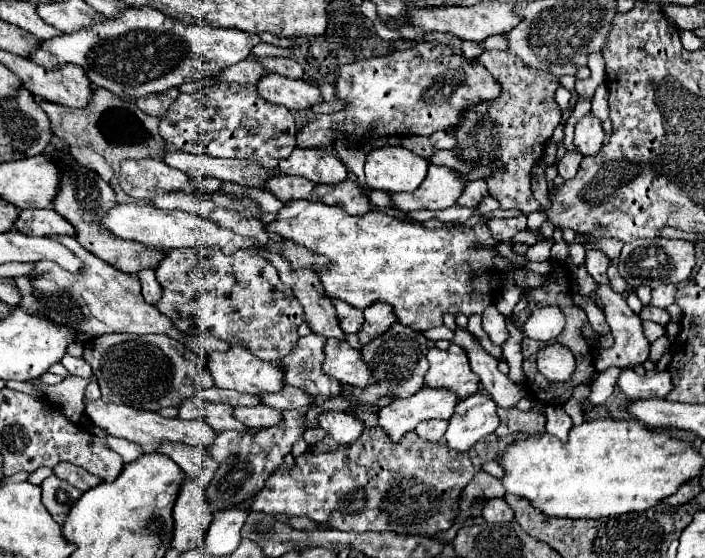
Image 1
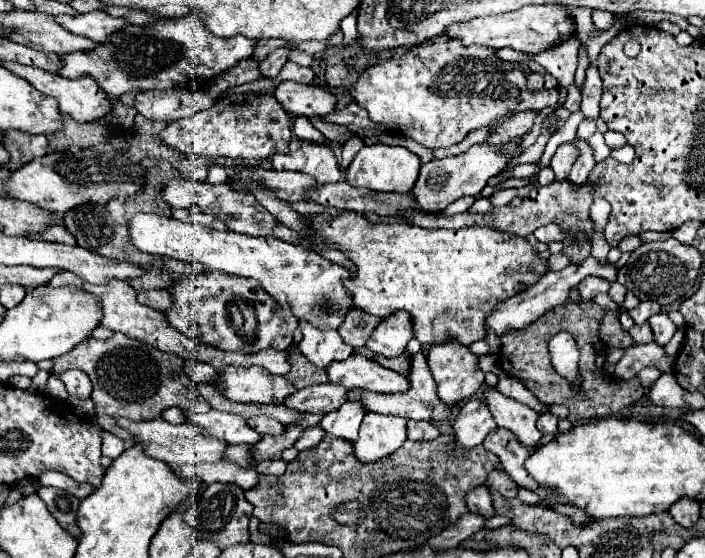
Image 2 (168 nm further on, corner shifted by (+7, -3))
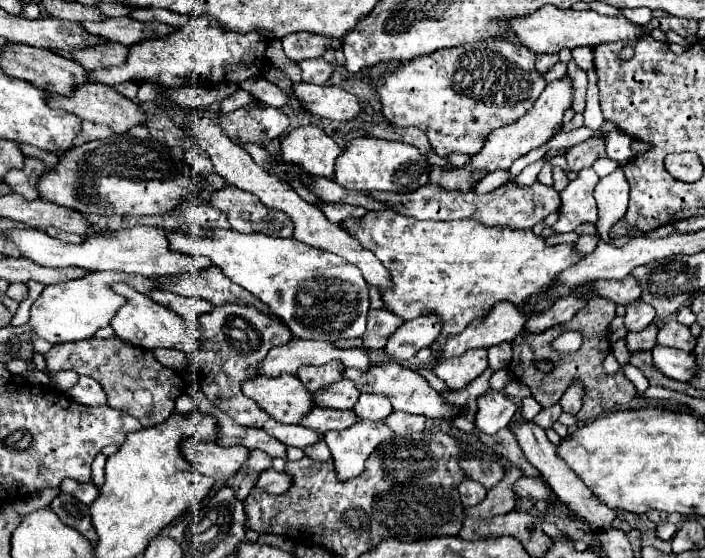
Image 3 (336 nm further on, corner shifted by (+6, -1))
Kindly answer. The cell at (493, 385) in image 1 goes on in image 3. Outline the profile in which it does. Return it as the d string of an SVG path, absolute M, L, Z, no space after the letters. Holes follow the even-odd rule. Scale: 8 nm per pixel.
M520 419L520 421L512 421L510 423L510 431L516 435L516 441L520 445L520 449L524 451L526 459L544 475L546 483L552 487L552 491L582 519L586 521L592 529L602 529L606 527L610 521L614 521L616 517L616 511L608 509L604 503L600 503L592 491L576 477L574 471L570 471L570 467L556 455L556 445L550 443L550 439L546 437L544 429L538 427L534 421L526 421L526 419Z

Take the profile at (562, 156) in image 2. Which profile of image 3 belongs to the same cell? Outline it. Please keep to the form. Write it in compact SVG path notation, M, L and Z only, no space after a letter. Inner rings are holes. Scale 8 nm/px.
M588 139L584 143L578 143L570 149L566 149L566 153L564 153L570 171L580 171L584 167L590 167L596 159L600 159L604 155L606 155L606 151L604 151L602 139Z

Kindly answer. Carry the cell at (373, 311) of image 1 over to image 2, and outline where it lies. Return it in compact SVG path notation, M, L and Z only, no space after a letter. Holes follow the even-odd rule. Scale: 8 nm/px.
M399 311L387 319L383 325L375 329L371 341L367 341L367 349L383 355L383 357L399 357L407 351L407 343L413 339L413 321L407 311Z

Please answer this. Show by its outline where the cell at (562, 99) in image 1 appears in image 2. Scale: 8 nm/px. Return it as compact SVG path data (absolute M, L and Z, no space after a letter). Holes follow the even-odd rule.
M457 39L419 45L399 59L365 69L351 95L369 111L373 123L389 125L429 149L461 143L465 135L489 127L499 117L527 111L527 95L541 95L539 109L557 101L557 89L527 89L525 71L517 63L499 59L489 47L465 47Z

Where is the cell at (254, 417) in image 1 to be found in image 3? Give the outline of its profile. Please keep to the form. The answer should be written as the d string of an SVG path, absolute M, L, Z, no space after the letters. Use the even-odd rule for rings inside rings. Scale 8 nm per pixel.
M268 419L262 427L270 437L278 439L280 443L284 445L290 445L290 447L308 447L308 445L314 445L318 441L318 433L312 431L312 429L306 429L302 425L284 425L284 423L278 423L274 419Z

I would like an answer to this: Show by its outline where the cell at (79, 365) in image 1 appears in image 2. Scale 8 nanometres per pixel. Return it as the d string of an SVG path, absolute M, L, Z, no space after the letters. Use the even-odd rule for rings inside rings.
M71 369L71 371L61 373L59 377L61 377L61 381L65 383L69 395L73 395L73 397L77 397L77 399L89 399L89 397L91 397L93 385L91 385L89 377L87 377L83 371Z

